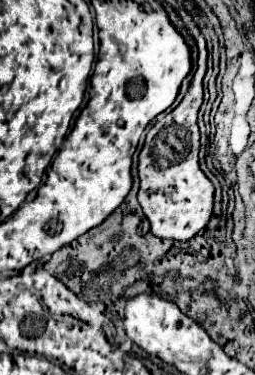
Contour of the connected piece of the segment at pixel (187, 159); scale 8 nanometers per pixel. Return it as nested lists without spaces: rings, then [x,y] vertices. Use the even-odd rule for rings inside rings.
[[[193,35],[199,47],[197,71],[191,81],[187,97],[167,115],[159,117],[145,137],[145,145],[139,155],[139,203],[145,217],[151,223],[151,233],[159,239],[189,241],[209,221],[213,213],[213,183],[199,167],[199,127],[197,113],[203,103],[203,77],[207,71],[205,39]]]

